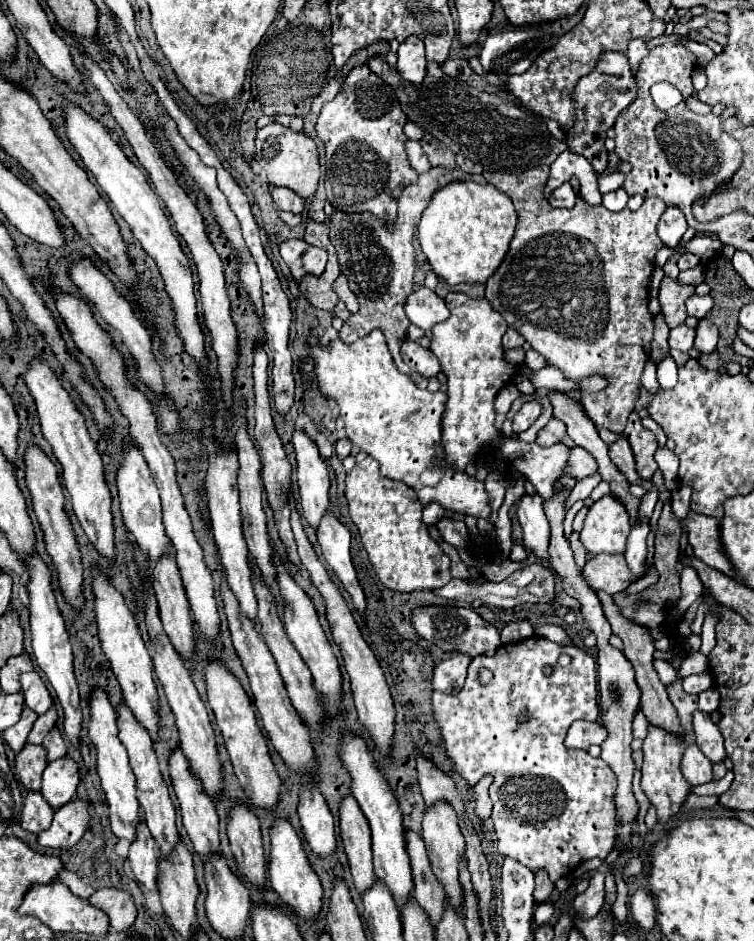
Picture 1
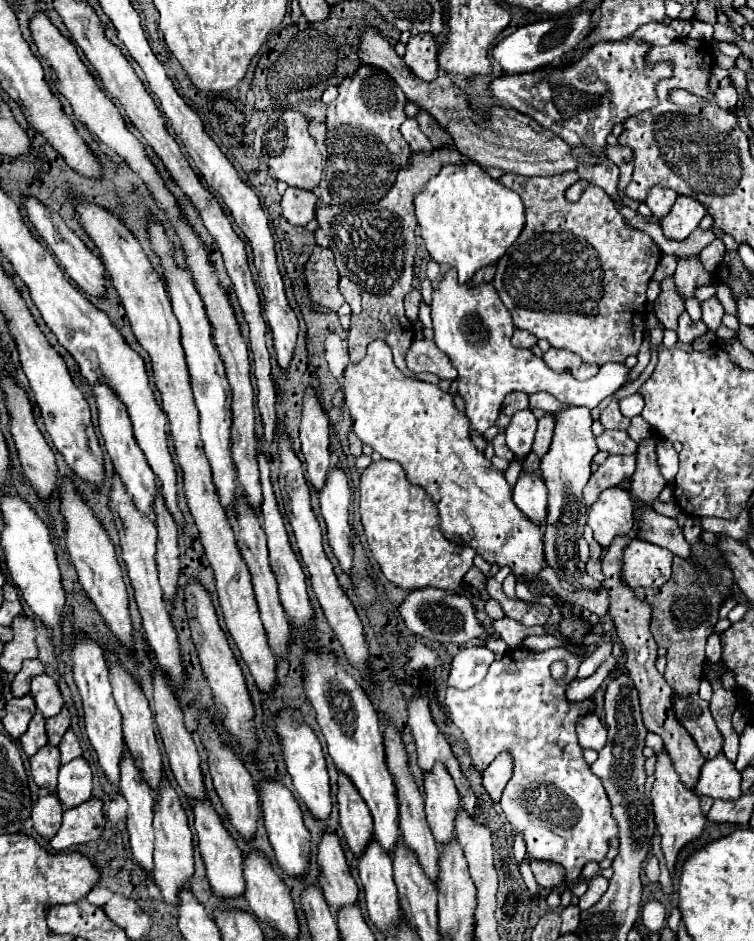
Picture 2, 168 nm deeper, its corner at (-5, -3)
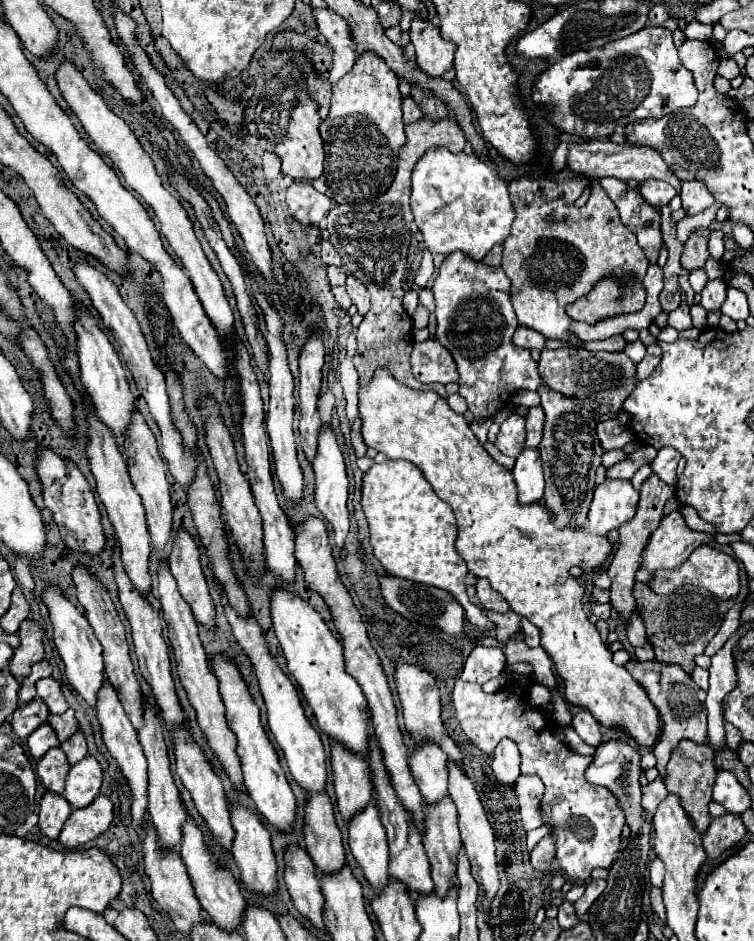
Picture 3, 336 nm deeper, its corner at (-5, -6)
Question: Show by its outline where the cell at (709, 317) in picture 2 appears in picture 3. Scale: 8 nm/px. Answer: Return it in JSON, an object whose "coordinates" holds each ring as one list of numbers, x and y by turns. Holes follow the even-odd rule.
{"coordinates":[[722,279,708,281,704,291,700,293,702,295,700,305,706,311,720,311,720,303,724,303,724,299,726,299,726,289,728,289,728,285]]}

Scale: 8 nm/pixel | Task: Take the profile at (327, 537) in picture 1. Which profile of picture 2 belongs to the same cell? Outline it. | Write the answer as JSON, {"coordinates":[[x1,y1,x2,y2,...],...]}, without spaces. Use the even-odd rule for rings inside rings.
{"coordinates":[[340,464,330,468,326,484,320,490,320,510,328,526,328,542,338,558,342,570,350,574,352,568,352,532,348,524,348,506,352,494,348,486,348,476]]}

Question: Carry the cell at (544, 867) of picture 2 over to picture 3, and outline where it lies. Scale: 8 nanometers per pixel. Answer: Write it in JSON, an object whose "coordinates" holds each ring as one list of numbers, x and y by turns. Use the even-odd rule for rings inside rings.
{"coordinates":[[546,835,530,853,530,865,536,871,548,873,552,869,552,863,554,863,554,837]]}

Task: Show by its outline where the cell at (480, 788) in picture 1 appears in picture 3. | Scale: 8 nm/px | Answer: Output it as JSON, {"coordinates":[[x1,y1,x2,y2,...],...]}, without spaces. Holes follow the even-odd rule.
{"coordinates":[[502,739,494,751,492,759,494,777,502,785,514,785,520,775,520,753,512,739]]}

